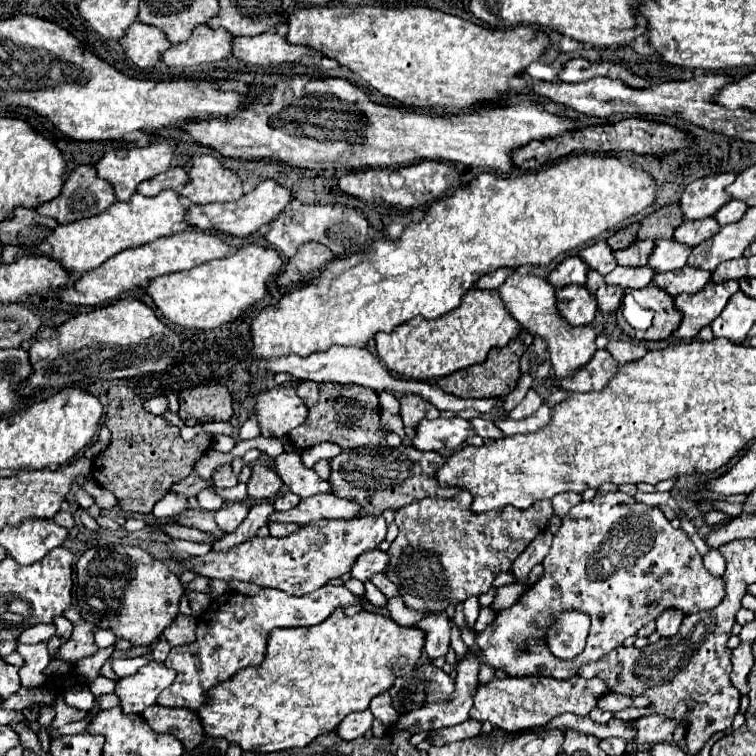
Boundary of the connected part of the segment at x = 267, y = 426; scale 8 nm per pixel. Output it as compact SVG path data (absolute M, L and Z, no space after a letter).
M291 386L261 392L257 396L255 412L261 426L261 436L273 438L287 436L287 432L307 420L307 406Z

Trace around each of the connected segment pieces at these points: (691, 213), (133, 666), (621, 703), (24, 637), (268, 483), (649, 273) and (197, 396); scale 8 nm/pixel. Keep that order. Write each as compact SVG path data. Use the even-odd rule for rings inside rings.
M727 172L727 174L705 176L691 182L685 188L679 202L685 220L703 220L713 216L723 204L731 200L731 196L725 192L725 186L729 186L733 180L735 174Z
M139 656L139 658L125 658L125 660L115 660L113 662L113 672L119 678L127 678L133 676L141 666L145 666L149 662L151 656Z
M609 692L609 696L603 696L599 700L599 708L603 710L609 710L609 712L619 712L619 710L625 710L625 708L631 708L631 706L647 706L649 700L645 696L635 696L635 698L629 698L629 696L623 696L623 694L615 694L615 692Z
M37 624L37 626L31 626L31 628L23 630L17 642L19 644L37 644L37 642L49 640L53 634L55 634L55 626L53 624Z
M257 464L253 466L251 480L247 482L247 492L249 492L249 498L253 500L271 500L273 496L279 494L281 486L283 482L275 470Z
M617 266L613 272L609 272L605 276L605 280L611 286L619 286L623 290L631 290L631 288L645 288L645 286L649 286L653 282L653 276L655 276L655 272L651 268L647 268L647 266L639 266L639 268Z
M223 384L185 388L179 392L179 402L179 416L187 426L233 418L233 398Z

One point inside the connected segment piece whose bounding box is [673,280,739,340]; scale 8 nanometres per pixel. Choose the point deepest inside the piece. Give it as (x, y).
(700, 309)

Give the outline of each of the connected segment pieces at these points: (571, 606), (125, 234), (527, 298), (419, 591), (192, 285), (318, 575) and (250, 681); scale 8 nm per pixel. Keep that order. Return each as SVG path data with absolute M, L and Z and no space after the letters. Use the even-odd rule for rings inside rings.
M623 492L615 494L597 494L589 502L581 502L571 508L571 512L563 518L561 530L555 534L549 554L543 560L543 576L511 606L505 610L499 610L495 614L495 620L475 636L475 650L467 650L467 654L457 664L457 684L455 694L447 702L435 702L423 708L417 708L413 712L405 712L399 716L399 720L393 724L393 728L407 730L411 734L447 728L461 724L469 718L469 710L473 704L475 688L479 686L479 668L481 664L489 664L495 670L503 670L507 676L551 676L551 678L571 678L577 674L577 670L589 662L595 662L603 658L607 652L619 648L625 638L635 636L637 630L653 620L663 610L675 608L683 614L697 614L703 610L715 608L723 596L725 586L721 578L711 576L703 568L703 560L695 548L695 544L689 540L689 536L683 530L677 530L671 526L671 522L663 516L663 512L655 506L645 506L633 500L633 496L627 496ZM567 610L587 612L591 624L589 638L585 650L571 658L563 660L551 654L547 648L545 634L551 628L551 616Z
M171 188L159 192L153 198L135 192L129 202L115 202L111 208L97 216L83 218L71 224L59 224L49 236L49 242L53 246L53 258L67 270L89 272L119 254L121 250L135 248L173 234L177 224L183 224L187 216L187 208L181 204L179 198L181 196Z
M517 272L509 274L503 286L499 286L499 294L505 302L507 312L521 324L523 330L527 330L533 336L539 336L547 342L547 348L551 352L551 362L555 370L555 378L563 380L565 376L571 376L573 372L581 370L589 364L591 356L595 354L595 330L591 326L569 326L563 322L555 308L555 288L545 278L537 276L521 276Z
M461 490L457 496L443 500L443 498L423 498L397 510L395 524L399 526L397 538L391 542L387 556L387 578L399 588L405 604L419 612L443 612L449 604L461 604L469 596L481 596L489 590L495 576L501 572L509 572L515 558L531 544L531 540L541 532L537 524L549 524L553 516L551 500L537 500L531 508L503 508L499 512L471 512L471 492Z
M249 244L227 258L159 276L149 282L147 294L169 322L185 329L210 330L234 322L255 302L261 302L267 296L267 280L277 276L281 268L283 260L273 248Z
M357 516L351 520L317 520L303 526L299 532L285 538L251 538L227 552L209 552L207 556L183 560L185 568L191 568L207 578L219 578L225 582L243 580L265 588L285 590L293 596L311 594L325 586L329 580L339 578L351 570L355 558L371 548L377 548L385 540L387 524L383 516Z
M337 608L327 620L323 620L321 624L317 626L311 626L311 628L277 628L269 634L269 642L267 642L267 654L265 654L265 660L259 668L245 668L241 670L237 676L233 676L231 680L215 686L209 690L209 702L207 706L199 708L199 718L203 722L203 728L205 728L205 734L207 736L223 736L227 738L229 742L237 742L243 750L253 750L253 752L279 752L279 750L289 750L289 748L297 748L297 746L307 746L311 740L315 740L315 736L321 736L321 734L327 734L327 732L333 732L339 722L351 714L351 712L361 712L361 710L367 710L369 708L369 702L371 698L379 696L379 694L385 694L389 692L389 688L395 684L395 680L399 676L405 676L409 672L415 670L421 654L423 654L423 638L425 638L425 632L421 628L403 628L399 626L395 620L391 620L389 616L385 614L377 614L377 612L369 612L369 610L361 610L357 612L355 616L345 616L343 614L343 608Z

